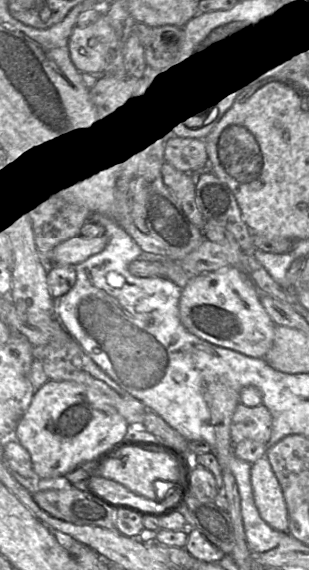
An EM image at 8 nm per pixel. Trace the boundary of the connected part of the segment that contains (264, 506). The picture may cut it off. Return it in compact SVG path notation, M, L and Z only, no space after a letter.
M263 456L251 464L253 497L261 518L273 529L288 531L288 512L281 486L272 467Z

